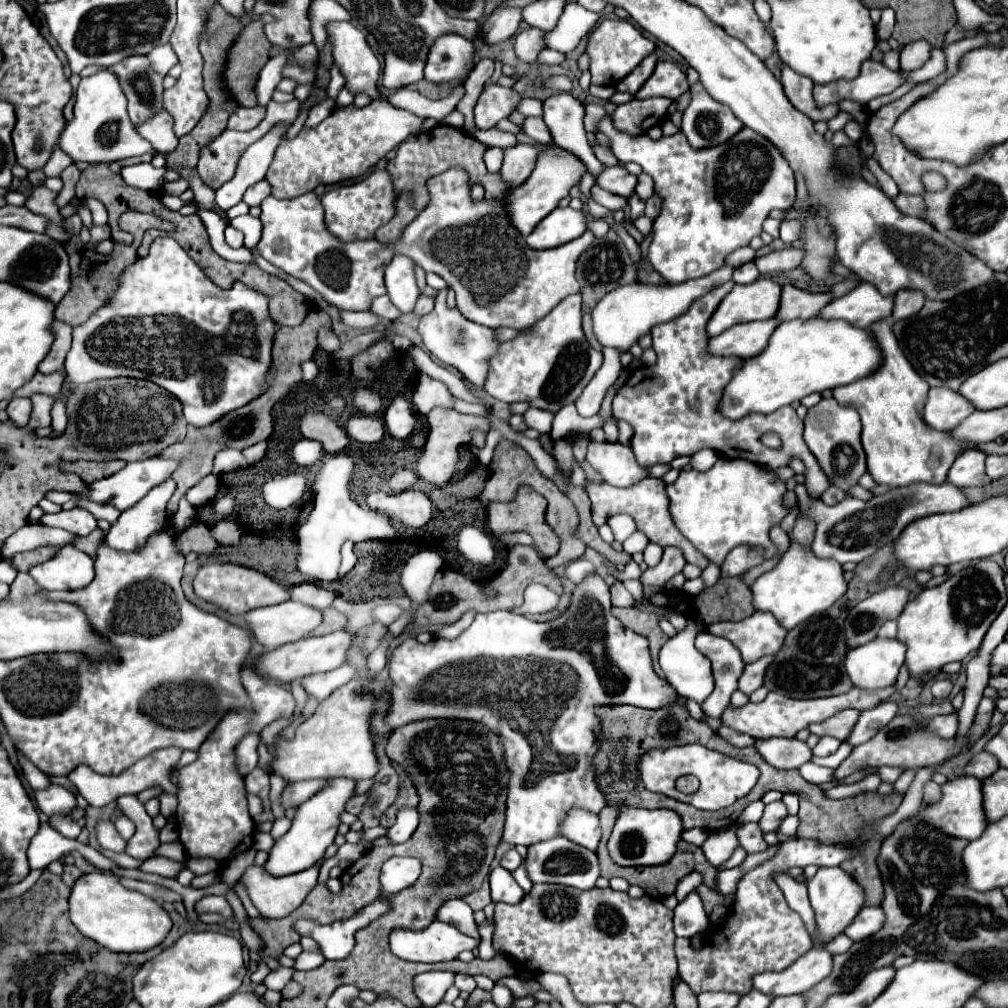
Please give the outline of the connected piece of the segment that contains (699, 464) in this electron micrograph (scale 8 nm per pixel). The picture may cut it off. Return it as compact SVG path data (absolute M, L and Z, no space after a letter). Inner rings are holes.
M702 449L702 451L698 451L698 453L692 457L690 465L692 465L696 471L708 471L716 461L718 461L718 453L716 453L714 449Z

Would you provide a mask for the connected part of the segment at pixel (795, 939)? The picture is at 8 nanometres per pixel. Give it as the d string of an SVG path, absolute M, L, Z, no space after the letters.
M788 839L778 843L778 851L774 857L770 857L768 861L764 861L764 865L758 865L756 869L752 869L752 873L746 873L738 881L734 903L728 907L726 919L704 935L704 943L700 949L694 949L690 939L676 939L674 951L678 959L680 979L686 981L696 995L704 991L744 995L752 991L752 977L756 973L782 971L790 967L798 957L812 949L812 939L800 915L786 905L786 899L782 897L782 889L776 885L774 875L788 873L788 869L792 867L838 867L842 861L852 859L854 853L856 849L850 845L826 845L812 839Z

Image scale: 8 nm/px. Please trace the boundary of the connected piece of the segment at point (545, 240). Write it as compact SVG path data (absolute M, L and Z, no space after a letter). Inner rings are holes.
M556 207L548 217L544 217L536 229L526 237L532 249L552 249L560 247L586 231L586 213L574 211L570 207Z

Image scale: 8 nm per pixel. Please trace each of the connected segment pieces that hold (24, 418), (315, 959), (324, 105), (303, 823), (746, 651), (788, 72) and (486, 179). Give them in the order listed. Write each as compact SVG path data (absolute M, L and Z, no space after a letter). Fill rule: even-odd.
M14 397L8 407L6 407L10 421L14 421L16 425L28 425L32 411L32 402L27 397Z
M318 947L318 949L312 949L312 951L302 951L302 953L298 955L298 959L296 959L294 969L298 969L298 971L310 971L310 969L320 967L324 961L326 961L326 959L324 959L324 955L320 953L320 947Z
M326 99L326 101L322 101L322 103L318 103L316 107L312 107L310 109L310 113L308 113L308 119L306 119L306 123L304 123L304 127L316 127L318 123L322 123L330 113L334 111L334 99Z
M330 779L322 791L302 803L292 819L292 827L288 829L288 833L276 839L274 847L268 851L268 861L264 869L274 877L282 877L304 871L318 863L324 857L324 851L334 843L336 829L340 825L338 817L344 811L344 803L352 797L354 785L356 783L352 779Z
M754 613L738 623L708 625L712 635L732 641L746 663L754 663L764 655L776 655L784 643L786 629L772 617L772 613Z
M782 65L782 77L780 83L784 87L784 93L788 101L808 115L812 121L828 121L840 113L838 105L826 105L826 107L816 107L812 99L812 79L796 73L794 69L788 69L788 65Z
M436 125L434 129L430 129L426 133L420 133L416 137L408 137L396 149L396 157L390 159L386 165L386 171L390 173L390 177L394 181L396 213L388 223L384 223L376 231L376 239L380 243L396 241L396 237L402 233L402 229L428 205L428 187L426 187L428 179L444 173L446 169L462 167L470 177L470 185L480 183L486 189L486 199L492 199L492 197L500 195L502 191L506 191L510 185L500 177L500 173L490 173L484 165L486 149L488 147L484 143L480 143L478 139L468 135L466 131L450 127L450 125Z

